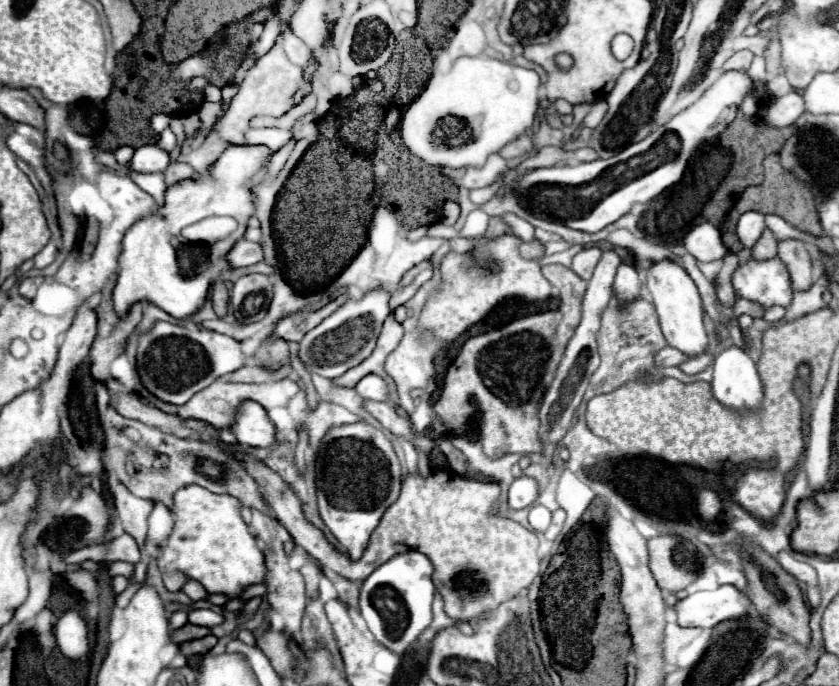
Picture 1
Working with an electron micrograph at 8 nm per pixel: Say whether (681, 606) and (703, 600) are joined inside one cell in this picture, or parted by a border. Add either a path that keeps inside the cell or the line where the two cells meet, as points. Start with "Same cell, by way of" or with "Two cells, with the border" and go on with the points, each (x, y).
Same cell, by way of (692, 605)

